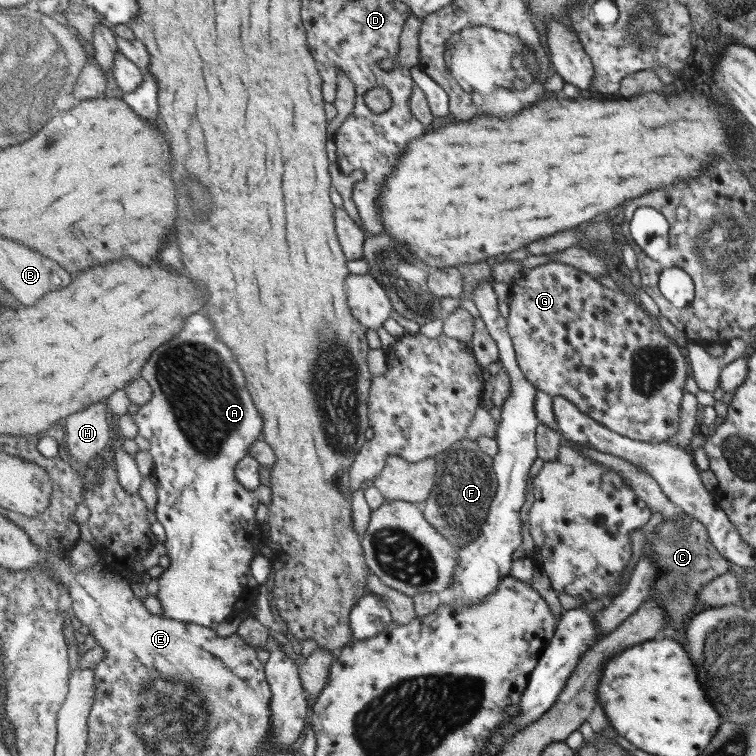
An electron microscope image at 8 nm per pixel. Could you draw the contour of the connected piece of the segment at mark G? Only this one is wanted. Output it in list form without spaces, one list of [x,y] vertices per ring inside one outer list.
[[[546,263],[531,270],[526,270],[523,276],[511,288],[510,315],[508,328],[516,347],[516,356],[521,370],[537,388],[549,393],[552,397],[565,397],[575,404],[581,412],[601,422],[611,430],[632,439],[650,443],[668,442],[677,434],[679,406],[683,398],[683,380],[687,374],[687,364],[679,352],[679,346],[673,339],[663,333],[657,321],[640,305],[635,304],[625,294],[610,290],[587,272],[560,263]]]

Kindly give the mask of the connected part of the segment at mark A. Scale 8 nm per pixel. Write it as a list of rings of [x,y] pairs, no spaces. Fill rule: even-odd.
[[[193,314],[189,320],[185,320],[183,329],[159,350],[155,351],[145,366],[141,370],[141,377],[147,379],[152,385],[153,398],[142,407],[139,408],[135,415],[136,424],[139,427],[140,434],[150,443],[150,454],[154,462],[152,477],[157,484],[158,502],[155,508],[173,508],[173,510],[155,510],[158,522],[165,528],[166,540],[164,546],[166,554],[170,559],[170,565],[162,572],[159,577],[159,586],[156,588],[157,596],[163,604],[162,616],[167,619],[180,621],[181,623],[197,624],[206,628],[219,628],[221,622],[225,622],[232,616],[240,612],[247,612],[251,605],[259,596],[259,582],[255,580],[255,576],[251,574],[251,560],[257,555],[261,555],[259,544],[261,544],[261,536],[257,530],[258,523],[255,519],[255,512],[259,508],[259,498],[253,490],[245,488],[239,480],[237,480],[236,468],[237,463],[241,462],[249,454],[249,447],[257,442],[257,439],[263,438],[264,420],[259,410],[256,408],[253,396],[249,394],[249,388],[245,384],[245,372],[239,368],[233,352],[219,340],[219,334],[215,332],[215,326],[209,322],[207,316],[201,314]],[[161,492],[191,492],[191,494],[177,494],[177,496],[165,496],[167,500],[163,502]]]

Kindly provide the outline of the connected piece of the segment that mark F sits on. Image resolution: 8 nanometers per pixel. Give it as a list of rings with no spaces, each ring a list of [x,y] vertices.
[[[461,438],[445,452],[436,455],[436,488],[422,504],[425,518],[454,547],[463,547],[477,539],[487,521],[489,509],[498,491],[498,478],[494,469],[494,456],[485,454],[474,440]]]

